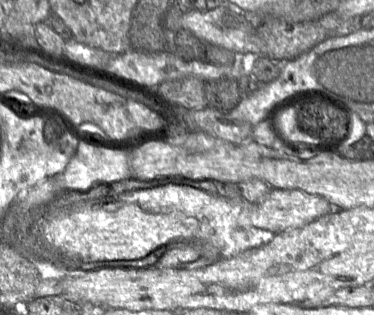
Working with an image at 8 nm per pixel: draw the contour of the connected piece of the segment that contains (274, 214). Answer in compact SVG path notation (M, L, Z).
M272 189L264 201L251 208L251 225L280 233L301 228L333 210L331 203L321 196L301 190Z

